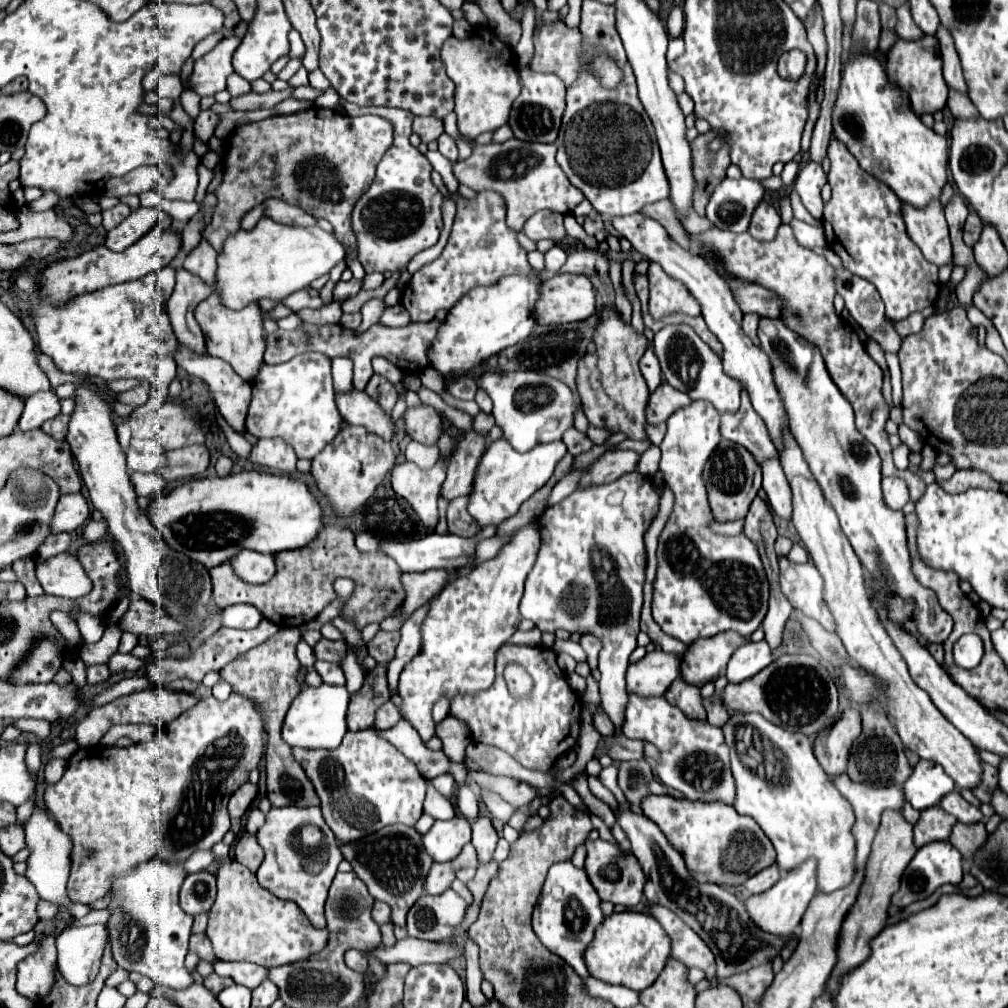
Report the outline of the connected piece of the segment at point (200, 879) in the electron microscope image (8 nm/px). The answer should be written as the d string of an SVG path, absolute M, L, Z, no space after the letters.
M194 872L188 874L182 888L180 888L180 908L190 914L202 914L210 912L216 898L216 878L208 872Z

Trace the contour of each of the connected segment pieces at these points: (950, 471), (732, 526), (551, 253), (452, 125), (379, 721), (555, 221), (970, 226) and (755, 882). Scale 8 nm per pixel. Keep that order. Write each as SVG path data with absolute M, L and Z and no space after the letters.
M935 462L933 472L935 474L936 480L946 480L956 472L956 468L952 462L945 466L941 466Z
M737 520L727 523L713 522L711 523L710 527L713 531L721 534L736 535L742 532L743 525L743 520Z
M554 246L544 256L546 256L546 270L550 270L554 274L554 272L558 272L564 266L568 254L560 246Z
M452 112L452 114L448 114L448 116L443 119L443 124L444 131L454 139L462 136L462 134L458 130L457 116L454 112Z
M388 700L388 702L384 702L382 706L380 706L380 710L376 712L376 728L380 728L380 730L388 730L388 728L392 728L396 722L400 720L400 712L398 712L398 708L394 706L394 702L392 700Z
M540 210L534 216L528 218L528 222L524 224L522 230L528 238L532 240L542 240L542 238L550 238L550 240L562 240L566 238L566 230L564 230L564 214L554 212L554 210Z
M970 212L966 218L966 224L964 224L964 242L968 246L974 246L978 242L980 234L982 234L982 222L976 212Z
M774 864L774 866L770 866L770 868L754 874L754 876L744 884L744 888L746 888L750 894L762 894L762 892L766 892L768 888L772 888L778 880L780 880L780 870L778 870L778 866Z

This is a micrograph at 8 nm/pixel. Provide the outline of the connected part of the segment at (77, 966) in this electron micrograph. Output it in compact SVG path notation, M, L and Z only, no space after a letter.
M104 924L66 928L58 940L58 970L62 978L72 986L84 986L92 982L100 968L100 958L108 930Z

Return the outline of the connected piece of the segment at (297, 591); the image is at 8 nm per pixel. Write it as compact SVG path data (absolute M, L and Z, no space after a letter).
M342 522L326 524L304 548L278 552L274 562L280 562L280 570L264 584L248 584L236 578L228 564L212 568L210 576L214 584L214 602L222 608L246 602L256 606L264 618L276 622L278 626L302 626L314 620L336 598L332 588L336 578L352 578L356 582L356 590L348 598L342 616L348 616L356 622L356 626L364 628L370 622L382 622L394 614L398 604L404 600L400 568L396 562L380 552L360 552L354 546L352 530L348 530Z

